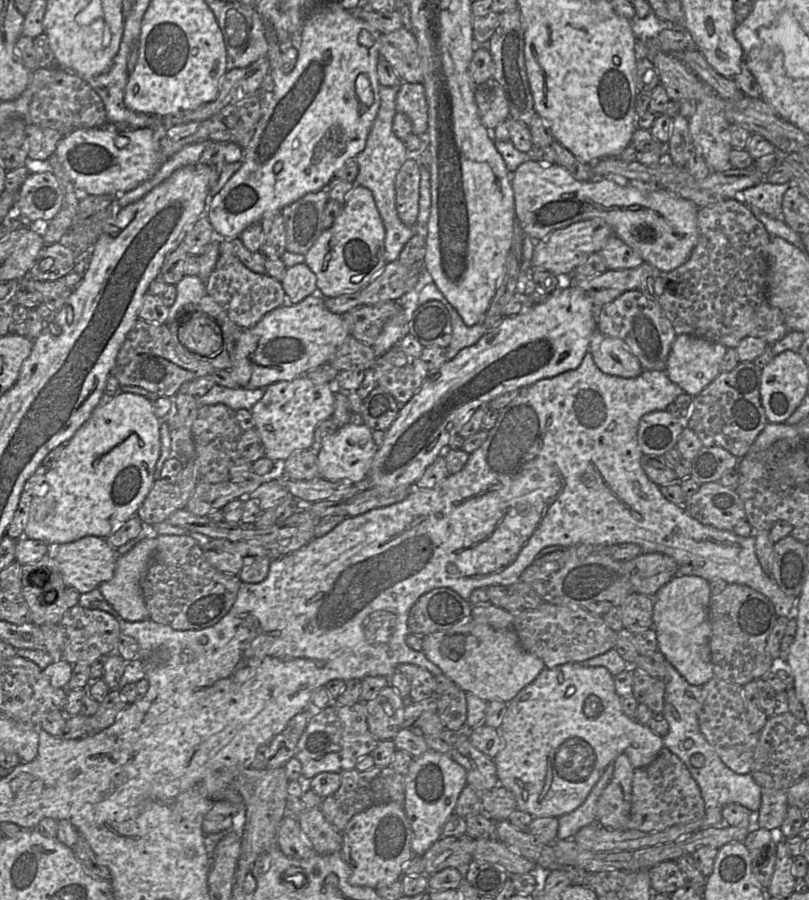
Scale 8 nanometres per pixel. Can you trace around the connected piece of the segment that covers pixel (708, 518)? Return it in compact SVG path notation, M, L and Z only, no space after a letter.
M719 481L701 484L698 491L687 498L683 506L692 518L719 530L732 530L740 520L746 519L744 503L736 490L723 486Z

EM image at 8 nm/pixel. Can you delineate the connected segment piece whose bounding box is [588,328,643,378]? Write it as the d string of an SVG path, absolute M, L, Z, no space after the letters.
M598 328L592 334L588 351L605 374L634 378L643 372L639 361L621 339L606 336Z

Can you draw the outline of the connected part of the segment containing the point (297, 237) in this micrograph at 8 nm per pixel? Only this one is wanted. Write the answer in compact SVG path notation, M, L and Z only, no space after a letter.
M327 189L310 192L281 212L286 229L286 250L305 255L322 233L322 217L329 200Z

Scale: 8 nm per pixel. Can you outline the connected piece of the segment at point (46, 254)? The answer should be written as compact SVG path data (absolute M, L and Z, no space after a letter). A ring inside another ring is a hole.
M65 240L45 245L38 253L36 262L34 261L26 276L42 282L60 280L73 271L75 258L75 253L65 245ZM46 258L51 259L53 264L48 270L44 271L40 268L40 263Z

